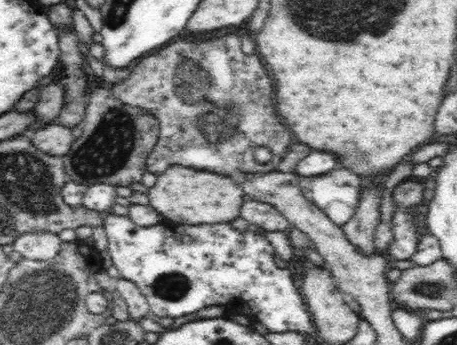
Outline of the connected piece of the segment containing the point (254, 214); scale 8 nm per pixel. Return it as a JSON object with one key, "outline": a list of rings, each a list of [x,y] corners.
{"outline":[[[247,199],[240,208],[240,215],[250,224],[257,225],[265,231],[285,231],[290,223],[279,209],[268,203]]]}

